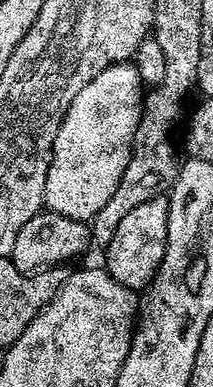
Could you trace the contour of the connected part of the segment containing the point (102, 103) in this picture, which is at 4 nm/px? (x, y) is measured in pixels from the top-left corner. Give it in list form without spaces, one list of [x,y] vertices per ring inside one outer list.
[[[130,61],[113,63],[108,69],[96,73],[96,77],[92,77],[92,81],[88,81],[88,85],[76,93],[76,101],[68,105],[68,113],[64,113],[64,121],[56,133],[48,181],[44,181],[45,210],[90,221],[96,213],[100,213],[100,209],[104,209],[112,193],[116,193],[116,185],[120,185],[124,177],[124,169],[130,160],[130,149],[134,146],[134,134],[142,116],[143,102],[144,84],[135,64]]]

